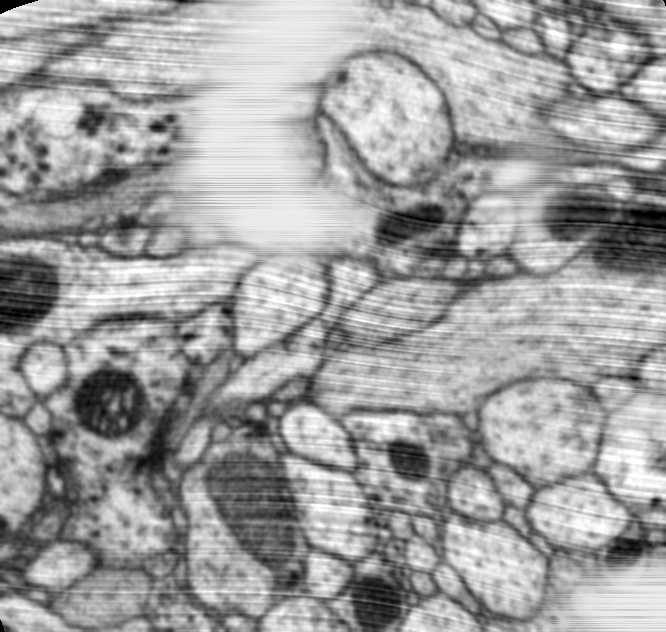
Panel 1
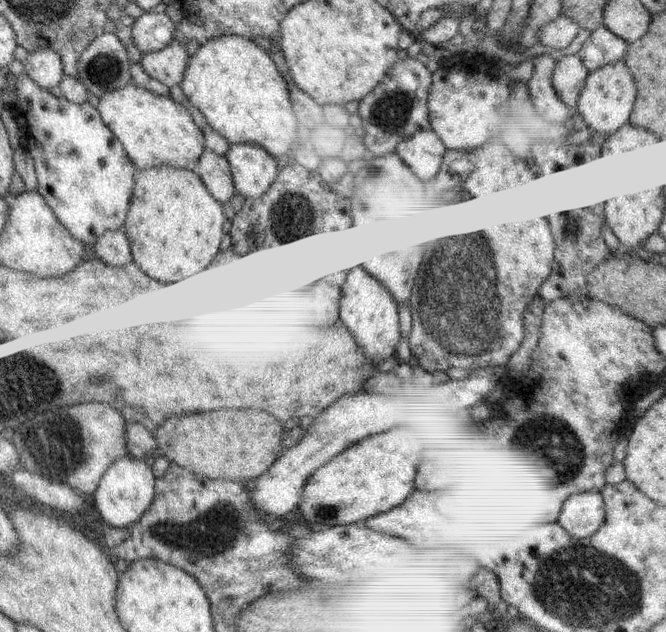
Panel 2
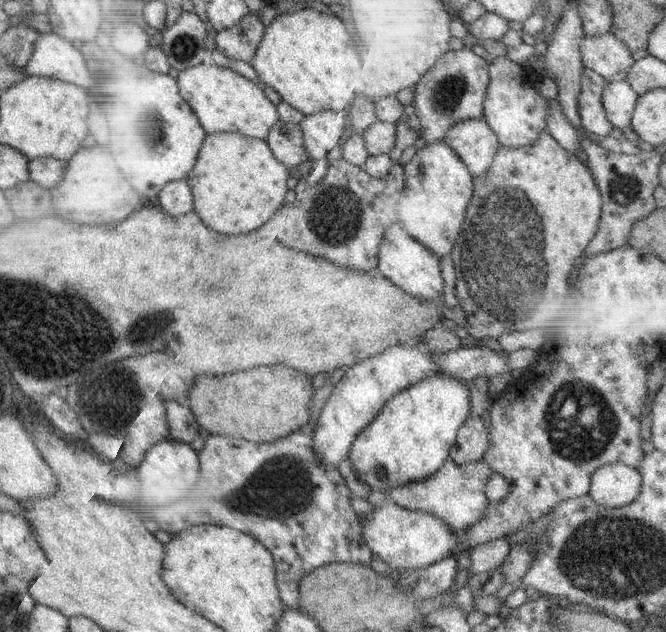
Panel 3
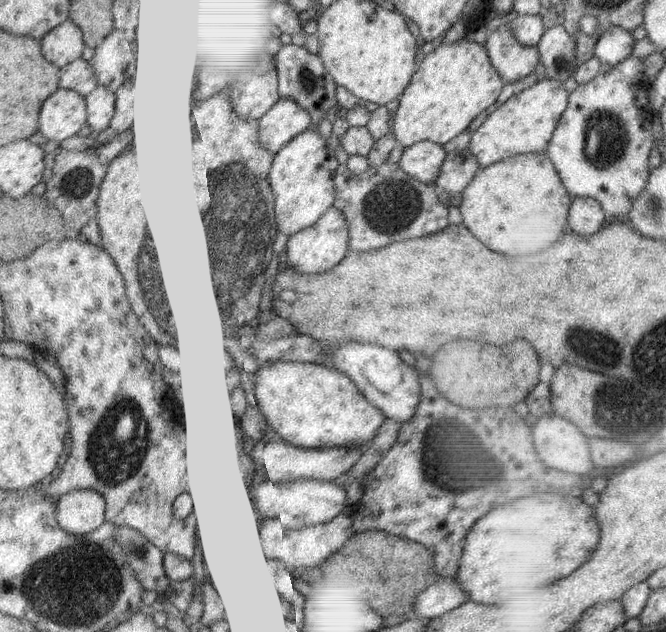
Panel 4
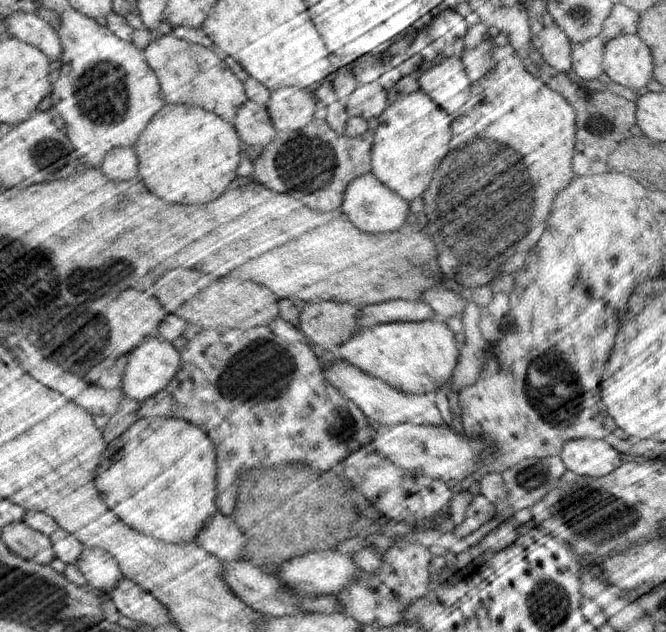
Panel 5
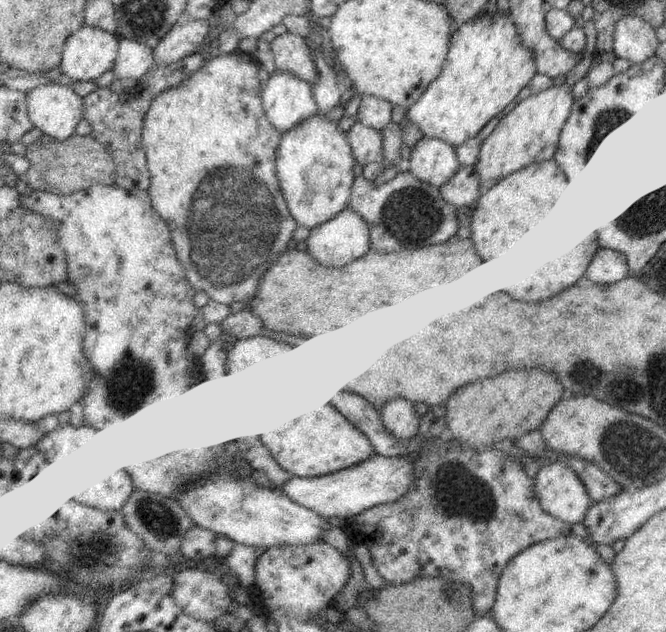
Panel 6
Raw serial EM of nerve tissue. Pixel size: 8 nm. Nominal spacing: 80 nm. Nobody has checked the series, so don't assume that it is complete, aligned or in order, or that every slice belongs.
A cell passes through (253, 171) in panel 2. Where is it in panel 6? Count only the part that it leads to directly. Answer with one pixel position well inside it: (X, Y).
(432, 161)

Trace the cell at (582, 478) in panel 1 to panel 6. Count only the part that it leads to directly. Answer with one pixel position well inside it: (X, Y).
(533, 129)

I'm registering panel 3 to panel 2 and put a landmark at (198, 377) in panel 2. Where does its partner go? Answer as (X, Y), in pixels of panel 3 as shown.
(225, 339)

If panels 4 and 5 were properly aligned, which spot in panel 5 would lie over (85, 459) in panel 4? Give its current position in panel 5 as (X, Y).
(586, 411)

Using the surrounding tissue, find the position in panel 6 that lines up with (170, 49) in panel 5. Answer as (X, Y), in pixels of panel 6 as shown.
(556, 97)

